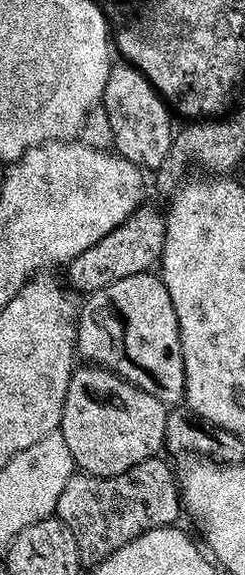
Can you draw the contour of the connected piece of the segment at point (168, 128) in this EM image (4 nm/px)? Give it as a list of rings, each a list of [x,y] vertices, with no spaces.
[[[121,65],[111,69],[108,88],[102,97],[102,106],[106,108],[115,132],[115,151],[139,170],[156,172],[168,160],[174,147],[175,119],[170,107],[149,80],[136,67]]]

